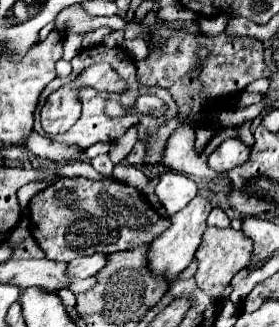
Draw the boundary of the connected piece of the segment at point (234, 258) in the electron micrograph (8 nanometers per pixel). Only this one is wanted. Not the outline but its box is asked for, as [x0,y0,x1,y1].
[196,227,252,299]

